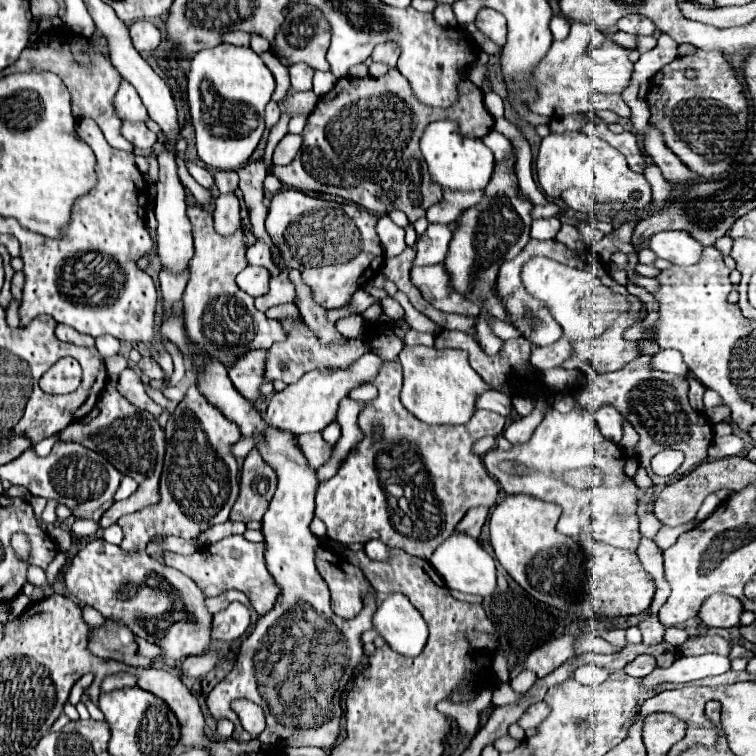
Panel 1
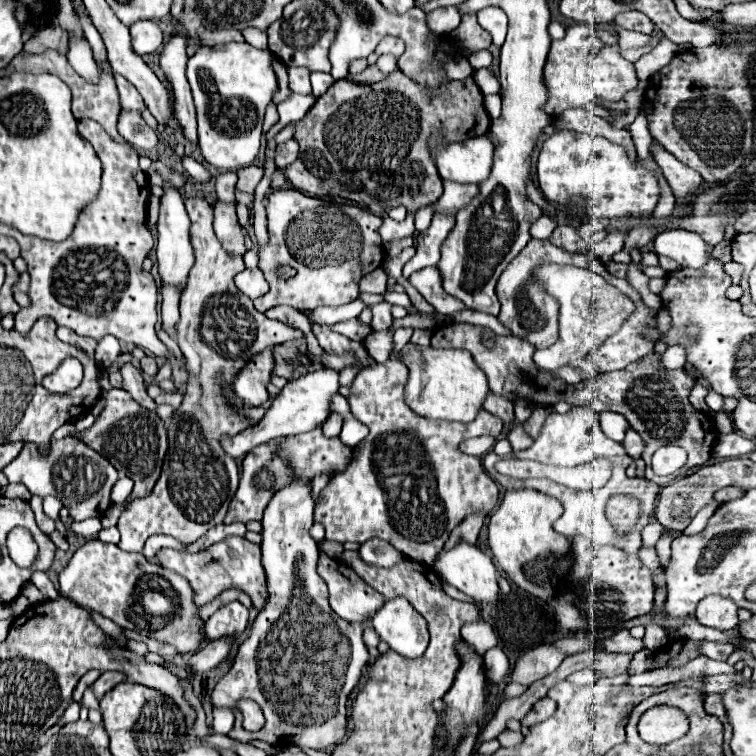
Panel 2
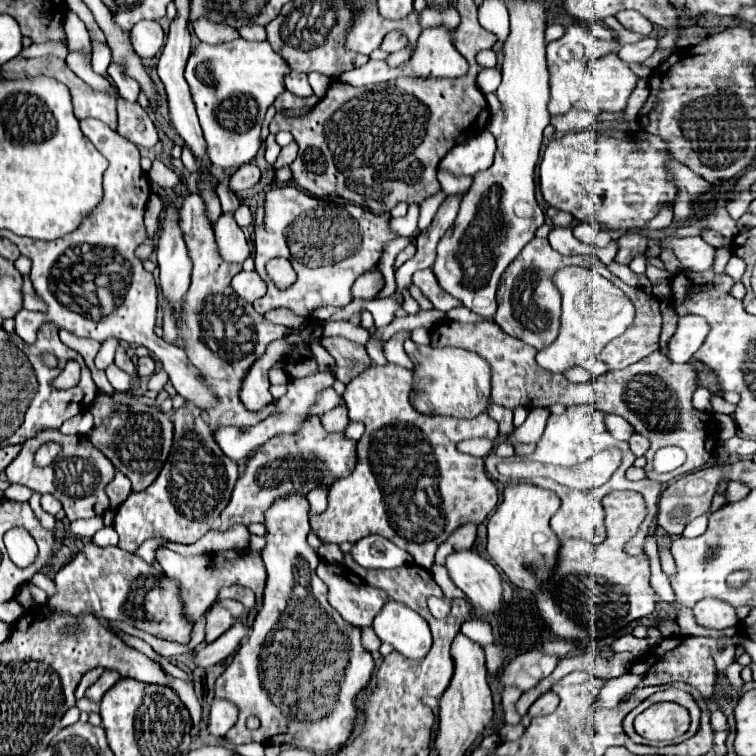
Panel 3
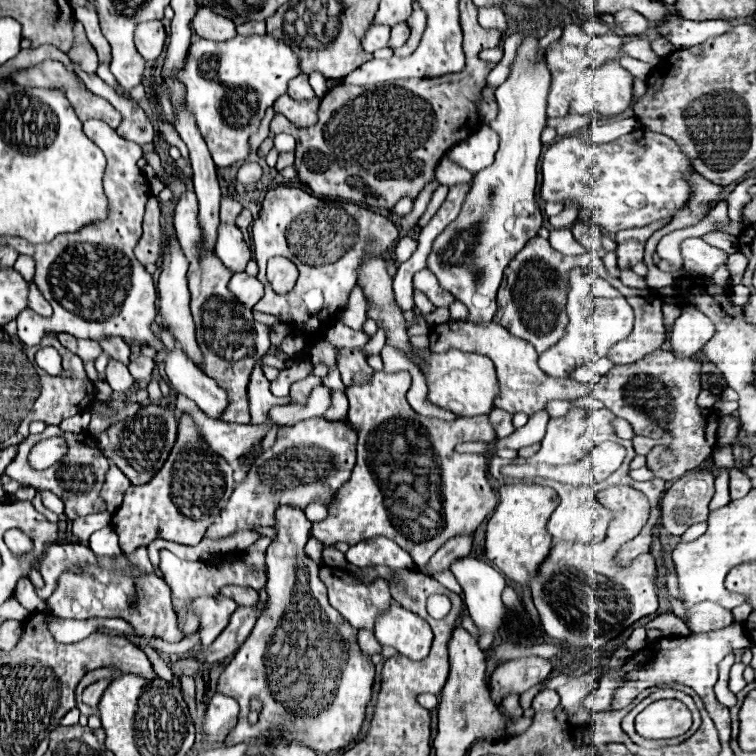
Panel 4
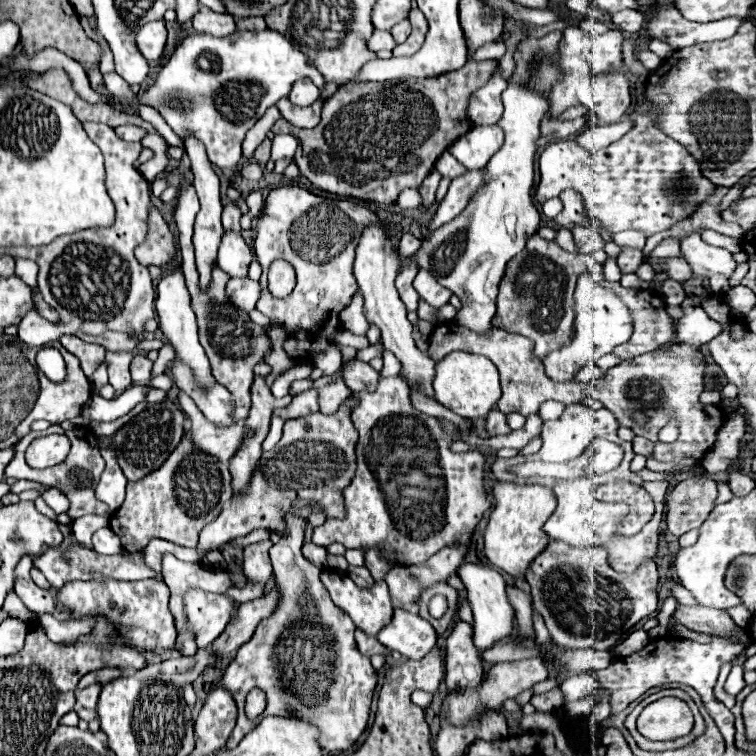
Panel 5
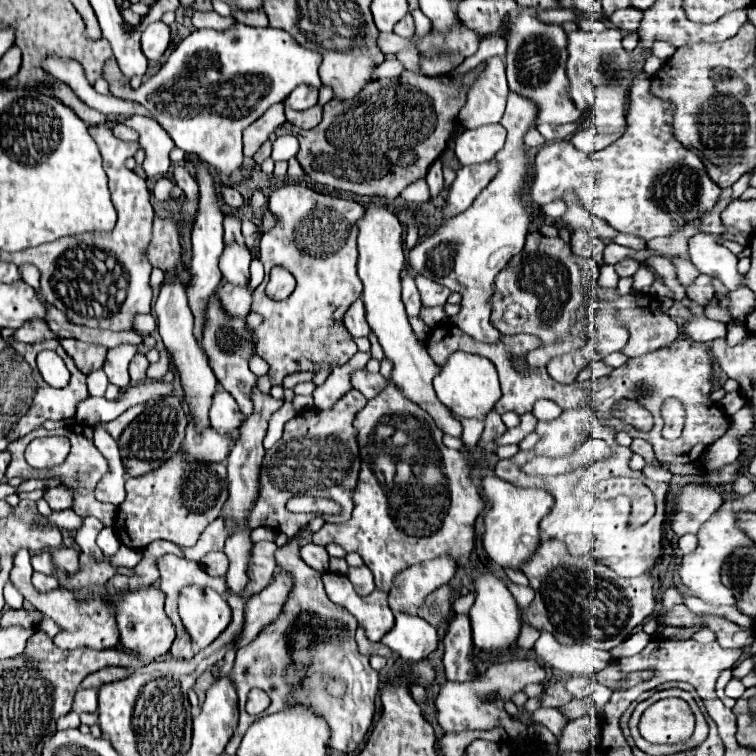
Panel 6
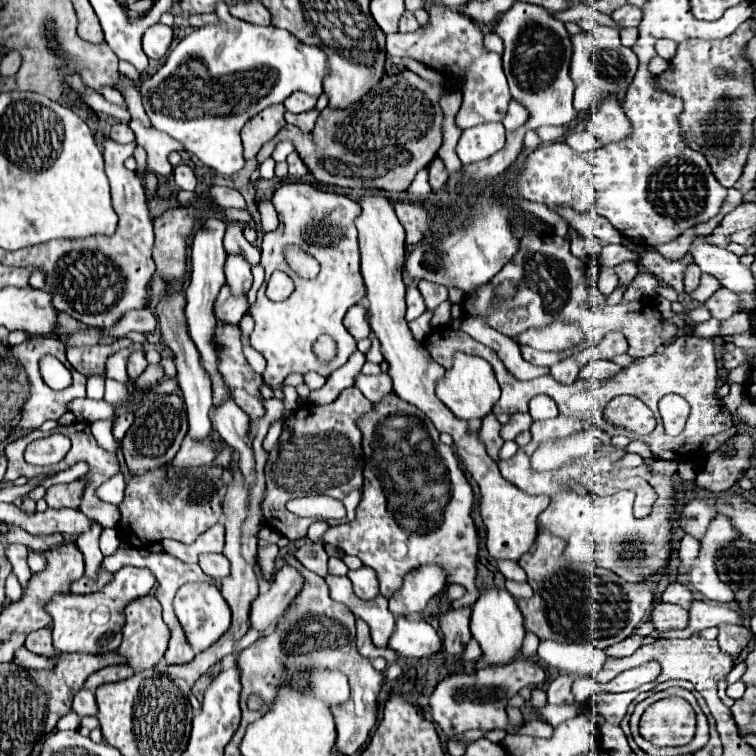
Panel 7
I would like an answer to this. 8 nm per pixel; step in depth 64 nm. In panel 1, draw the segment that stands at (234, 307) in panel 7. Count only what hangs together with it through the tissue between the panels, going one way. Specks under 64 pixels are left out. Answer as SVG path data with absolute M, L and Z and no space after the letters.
M248 266L236 276L236 284L250 296L262 296L268 292L268 270L260 266Z

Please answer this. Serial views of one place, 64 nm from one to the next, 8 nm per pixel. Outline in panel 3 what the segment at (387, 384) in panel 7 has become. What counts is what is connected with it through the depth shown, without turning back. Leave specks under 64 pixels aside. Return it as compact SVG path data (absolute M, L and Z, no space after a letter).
M322 336L322 344L334 356L336 378L344 384L348 384L352 378L360 376L372 366L366 348L362 344L348 342L344 338L324 338L324 336Z

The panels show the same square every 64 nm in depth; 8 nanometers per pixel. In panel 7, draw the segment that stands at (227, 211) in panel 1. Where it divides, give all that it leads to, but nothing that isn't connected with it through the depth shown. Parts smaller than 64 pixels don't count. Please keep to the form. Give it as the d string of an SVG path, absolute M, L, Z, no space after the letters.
M228 256L224 264L226 284L230 286L234 296L244 296L252 286L250 264L242 256Z

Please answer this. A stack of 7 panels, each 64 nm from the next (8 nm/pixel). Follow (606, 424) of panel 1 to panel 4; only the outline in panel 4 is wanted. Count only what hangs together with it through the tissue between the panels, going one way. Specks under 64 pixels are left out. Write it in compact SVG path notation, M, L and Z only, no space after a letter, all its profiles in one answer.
M616 418L614 420L614 430L616 430L616 436L622 438L622 440L632 440L634 438L634 432L632 432L632 428L630 428L630 424L626 420Z

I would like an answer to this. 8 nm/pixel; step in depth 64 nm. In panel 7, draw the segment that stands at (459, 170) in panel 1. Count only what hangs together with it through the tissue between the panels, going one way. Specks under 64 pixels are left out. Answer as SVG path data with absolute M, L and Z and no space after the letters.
M486 122L462 132L456 152L462 164L474 164L490 158L498 150L504 148L506 130L502 122Z

